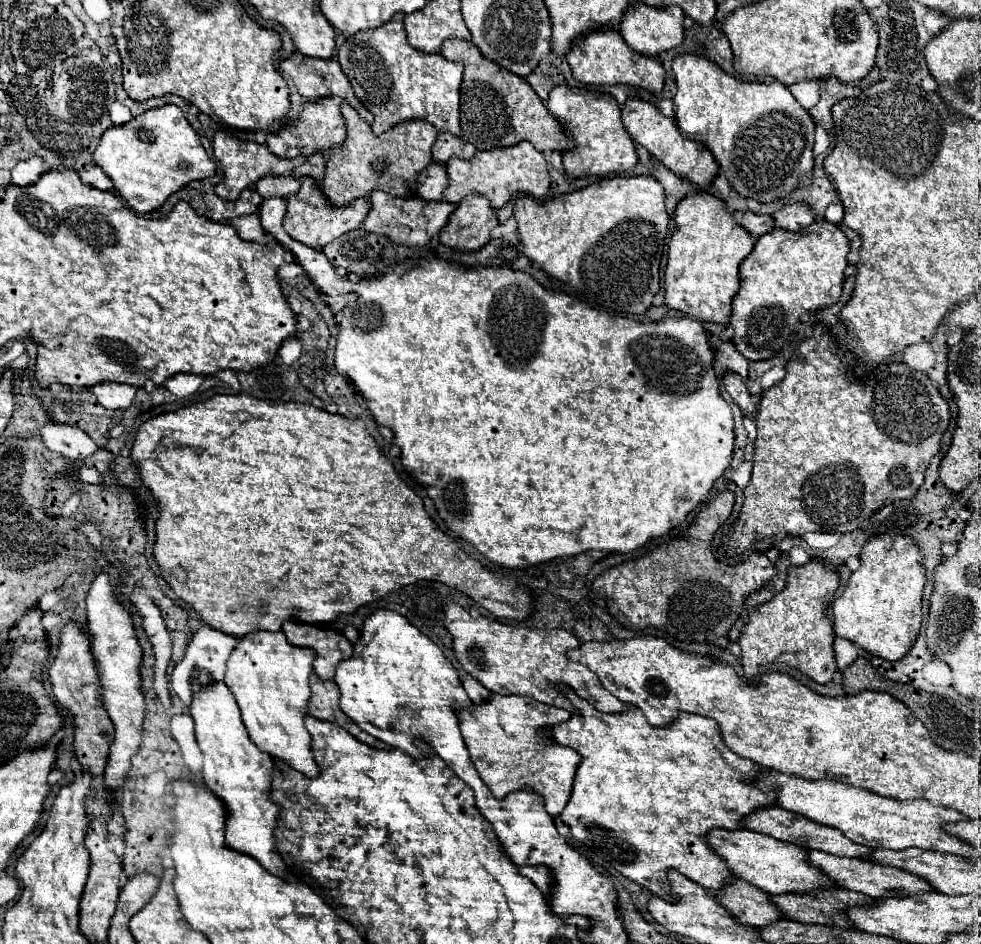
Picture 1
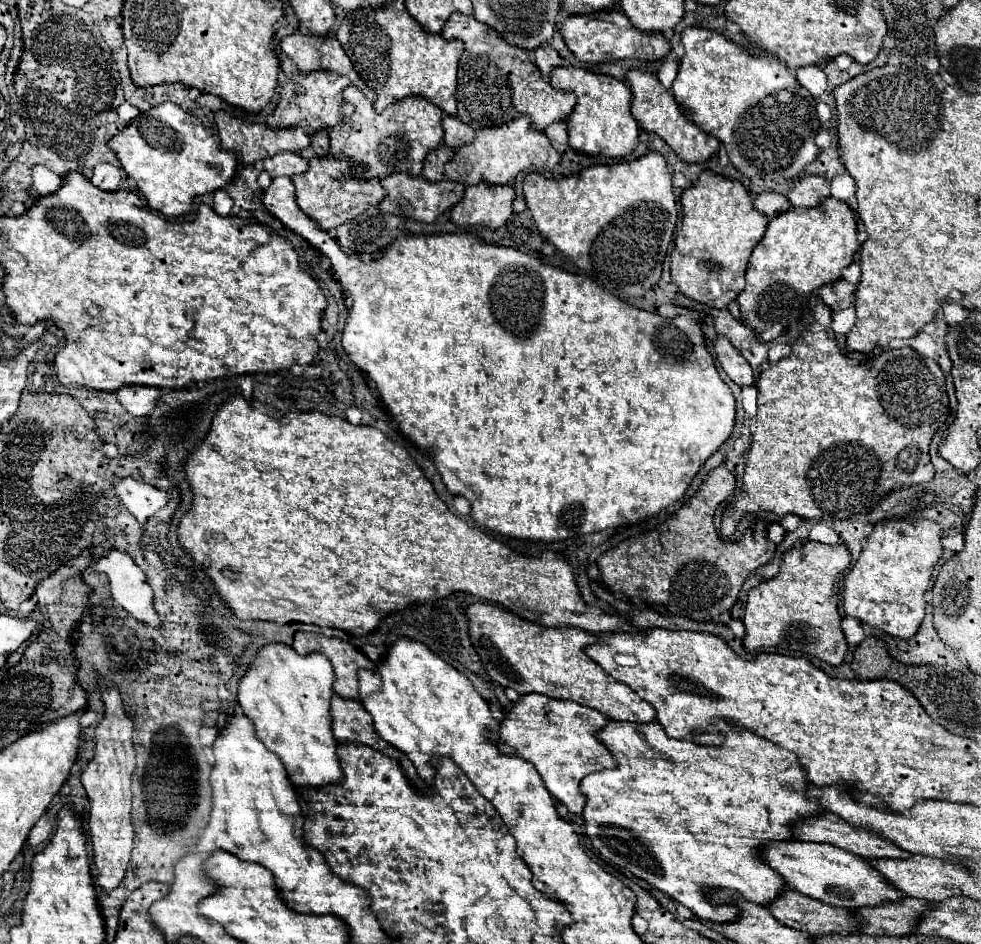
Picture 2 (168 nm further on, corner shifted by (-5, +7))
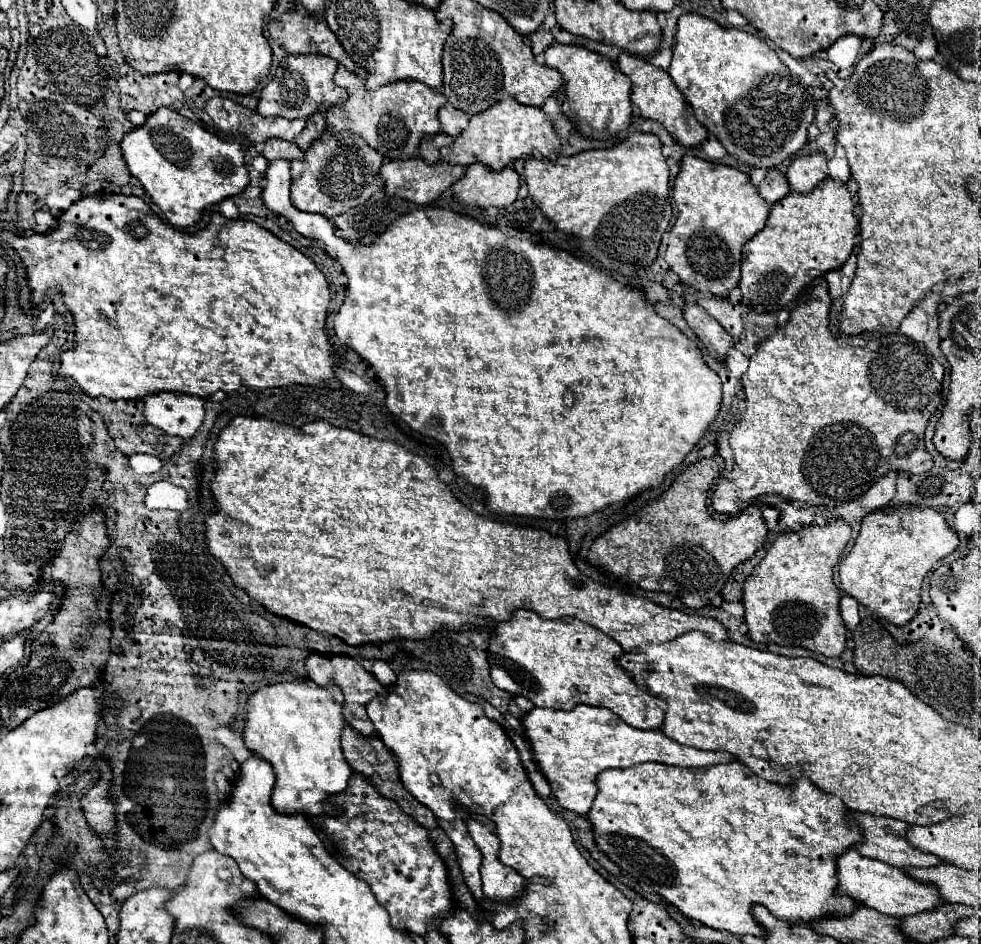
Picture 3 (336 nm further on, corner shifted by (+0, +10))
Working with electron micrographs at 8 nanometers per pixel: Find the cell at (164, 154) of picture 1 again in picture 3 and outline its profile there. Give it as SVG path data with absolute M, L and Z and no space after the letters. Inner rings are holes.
M159 108L147 116L145 124L127 132L121 140L121 152L129 172L143 184L165 218L179 228L195 224L203 208L239 194L249 184L237 140L219 138L171 108Z

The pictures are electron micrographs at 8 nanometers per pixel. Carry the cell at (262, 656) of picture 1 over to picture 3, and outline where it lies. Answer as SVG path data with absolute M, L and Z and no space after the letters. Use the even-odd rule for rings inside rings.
M295 678L279 684L269 684L265 688L259 688L249 694L247 698L247 708L245 708L245 730L243 730L243 740L245 746L259 754L261 758L269 760L277 772L277 782L273 788L273 808L279 812L299 812L299 814L337 814L337 808L323 804L327 796L343 792L347 788L347 780L351 776L351 768L345 762L345 756L341 752L341 742L339 734L345 726L343 714L343 694L337 684L329 682L325 686L317 686L311 678Z

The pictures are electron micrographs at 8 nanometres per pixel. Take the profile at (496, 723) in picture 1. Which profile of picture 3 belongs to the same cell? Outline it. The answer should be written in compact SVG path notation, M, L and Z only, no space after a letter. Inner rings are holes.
M575 706L573 710L553 710L553 708L531 708L521 718L523 732L527 736L529 750L533 754L533 762L541 770L541 774L547 778L557 802L561 808L571 810L575 814L585 816L593 804L593 798L597 794L595 778L601 770L607 768L633 768L645 762L663 762L671 766L683 766L683 768L699 768L699 766L711 766L721 762L731 762L733 756L727 752L703 752L699 748L687 748L671 738L667 738L661 730L639 730L629 724L625 724L615 712L607 708L591 708L591 706Z

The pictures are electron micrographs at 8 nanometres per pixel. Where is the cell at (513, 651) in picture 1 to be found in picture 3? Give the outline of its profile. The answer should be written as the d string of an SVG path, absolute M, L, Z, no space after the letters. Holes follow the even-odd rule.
M519 608L511 614L511 620L495 624L487 646L487 660L497 688L521 694L535 706L555 710L571 710L577 704L603 706L633 728L661 728L663 710L645 688L637 688L633 678L619 668L617 658L621 652L623 648L615 640L581 620L545 620L535 612Z

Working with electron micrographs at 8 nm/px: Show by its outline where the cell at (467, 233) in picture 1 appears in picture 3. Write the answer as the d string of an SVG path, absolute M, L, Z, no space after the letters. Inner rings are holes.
M473 164L467 168L465 176L451 186L451 190L453 198L465 206L507 208L517 200L517 184L519 174L513 168L495 172L487 166Z

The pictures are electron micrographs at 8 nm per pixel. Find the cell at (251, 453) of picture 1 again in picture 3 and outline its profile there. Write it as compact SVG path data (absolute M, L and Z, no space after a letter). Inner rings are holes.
M235 416L231 422L221 430L219 440L213 448L215 452L215 478L209 486L213 500L215 500L215 510L207 514L205 518L205 544L207 550L223 564L227 574L231 576L233 584L249 594L249 598L269 612L289 618L291 622L303 624L307 628L313 628L317 632L327 632L333 636L339 636L351 646L367 644L367 642L387 642L397 636L401 638L413 638L413 640L425 640L431 636L433 630L439 630L443 626L449 628L459 628L463 624L469 624L475 620L475 616L491 618L495 622L509 620L511 612L515 608L525 608L535 612L541 618L563 618L563 616L573 616L579 618L581 622L599 628L603 634L613 638L625 652L631 650L641 650L649 644L665 644L685 632L691 630L701 630L709 634L713 640L729 640L725 628L721 622L713 618L701 618L701 616L691 616L679 610L669 610L653 604L647 598L631 596L631 594L621 594L617 590L605 588L599 582L589 580L583 576L577 566L571 560L567 540L551 536L545 530L539 528L529 528L529 526L517 526L517 524L505 524L505 522L495 522L487 520L471 510L467 510L459 500L453 498L451 490L437 478L435 468L431 468L421 456L405 450L403 446L391 442L391 440L377 440L359 432L353 432L349 428L337 428L331 426L325 420L315 420L307 422L301 428L289 426L289 424L279 424L269 418L255 418L255 416Z

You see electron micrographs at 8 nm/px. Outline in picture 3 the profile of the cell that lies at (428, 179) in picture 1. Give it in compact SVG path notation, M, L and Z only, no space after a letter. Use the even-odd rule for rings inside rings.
M439 132L435 136L429 136L429 138L423 138L421 140L421 146L419 146L419 156L427 164L437 164L439 162L439 150L443 146L451 146L451 142L453 142L453 138L449 138L443 132Z

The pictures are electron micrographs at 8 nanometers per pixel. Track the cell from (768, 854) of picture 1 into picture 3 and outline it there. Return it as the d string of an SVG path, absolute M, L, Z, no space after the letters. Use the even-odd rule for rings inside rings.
M847 850L837 858L837 878L839 884L835 890L841 890L841 894L849 898L857 898L859 904L869 906L873 910L879 910L881 914L889 916L911 916L925 910L931 910L939 906L943 900L939 898L939 892L931 884L917 882L909 878L903 870L897 870L895 866L889 866L885 862L865 858L857 850Z

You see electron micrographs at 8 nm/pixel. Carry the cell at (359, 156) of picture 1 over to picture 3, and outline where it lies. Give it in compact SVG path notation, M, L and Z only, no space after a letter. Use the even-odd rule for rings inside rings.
M343 66L337 68L335 84L341 86L349 98L341 106L333 106L325 112L327 130L331 134L353 132L361 136L373 150L381 152L385 162L415 158L419 150L419 142L423 136L433 136L439 132L437 112L445 104L445 96L423 82L401 80L389 86L381 86L375 92L367 92L363 80L355 74L349 74Z

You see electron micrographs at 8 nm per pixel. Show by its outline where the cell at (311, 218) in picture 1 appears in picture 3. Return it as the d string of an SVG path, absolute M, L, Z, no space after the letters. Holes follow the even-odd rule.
M325 132L309 150L303 160L291 162L291 204L303 212L317 212L325 218L335 218L347 210L363 204L375 192L383 190L383 180L379 176L381 154L371 150L361 142L361 138L345 140Z

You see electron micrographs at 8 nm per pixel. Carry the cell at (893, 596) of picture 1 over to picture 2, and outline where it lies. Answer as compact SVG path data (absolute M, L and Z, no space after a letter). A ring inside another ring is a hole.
M930 519L876 523L856 565L844 579L844 613L894 637L914 637L924 619L924 593L928 589L932 569L944 551L940 541L942 525L936 525L936 521Z

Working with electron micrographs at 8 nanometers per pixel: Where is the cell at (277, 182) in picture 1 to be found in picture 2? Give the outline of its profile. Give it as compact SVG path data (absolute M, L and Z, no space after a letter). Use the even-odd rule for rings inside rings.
M276 153L274 157L268 157L264 161L264 169L270 173L270 177L294 177L308 169L308 161L302 159L298 153Z

